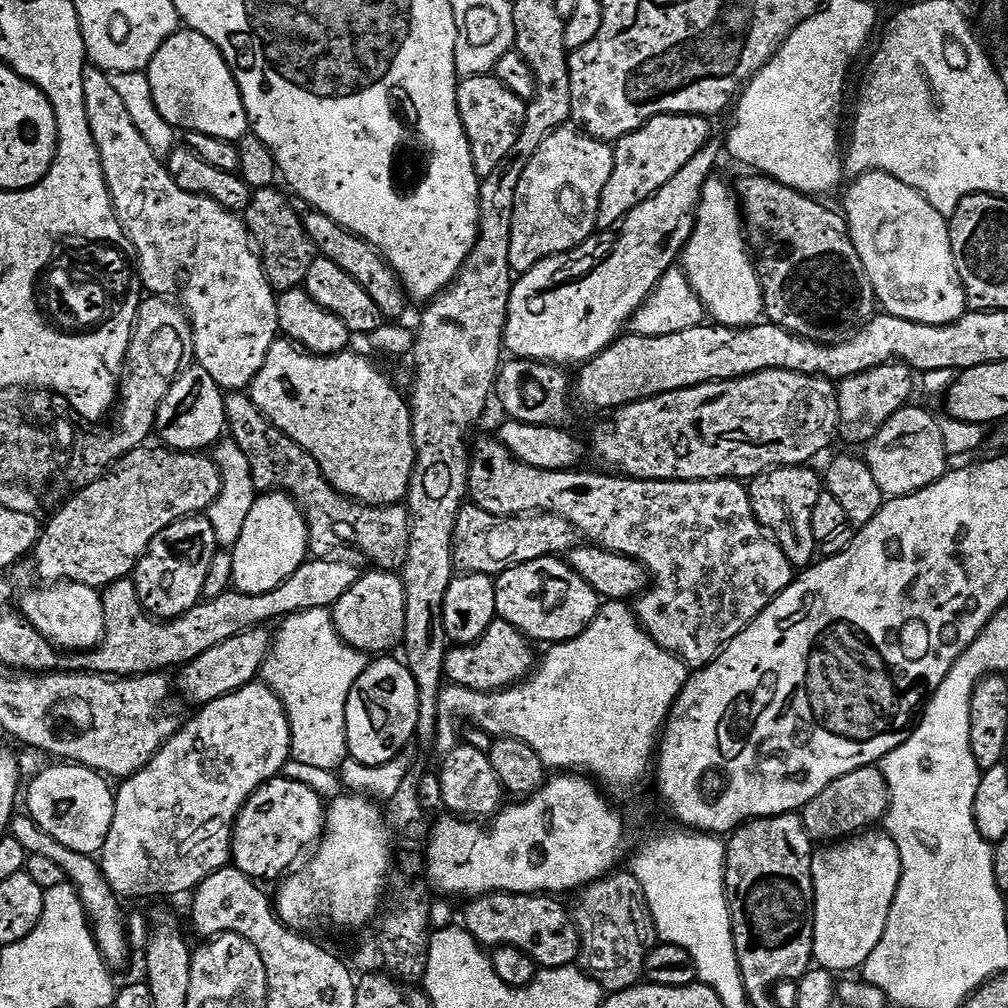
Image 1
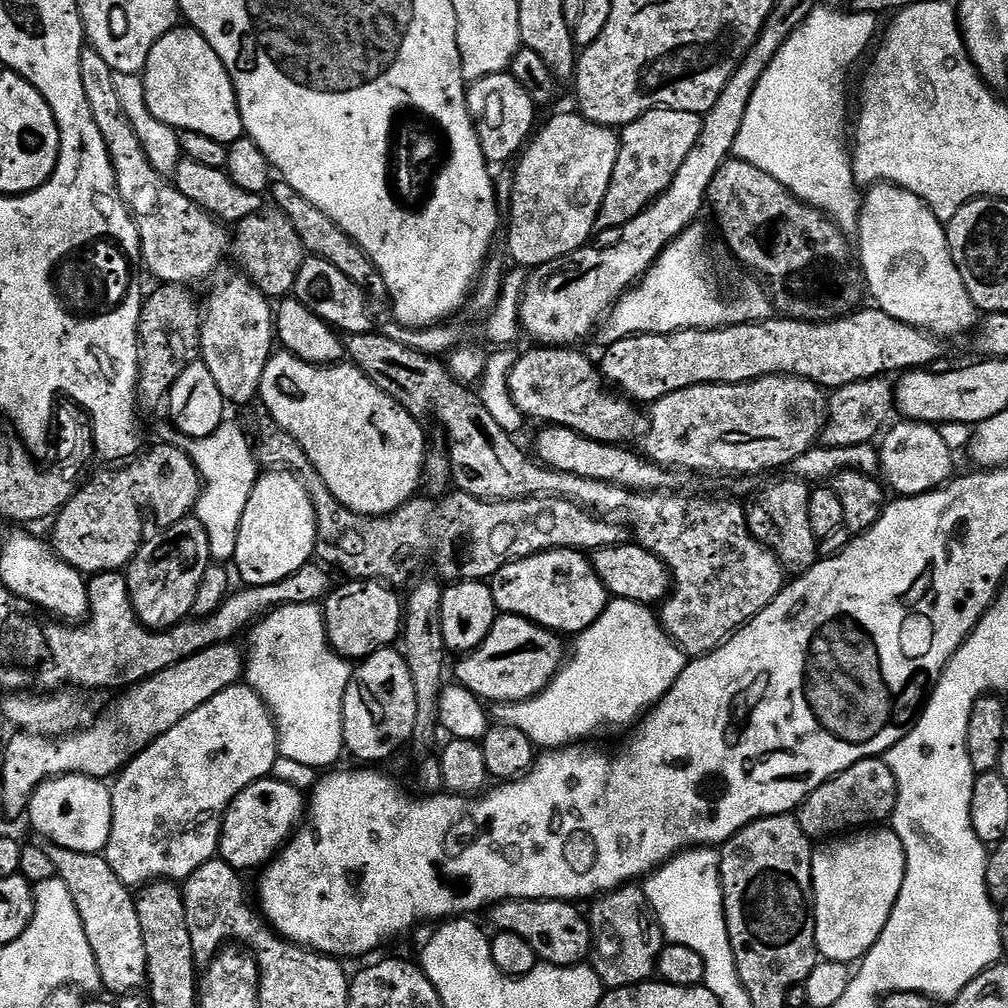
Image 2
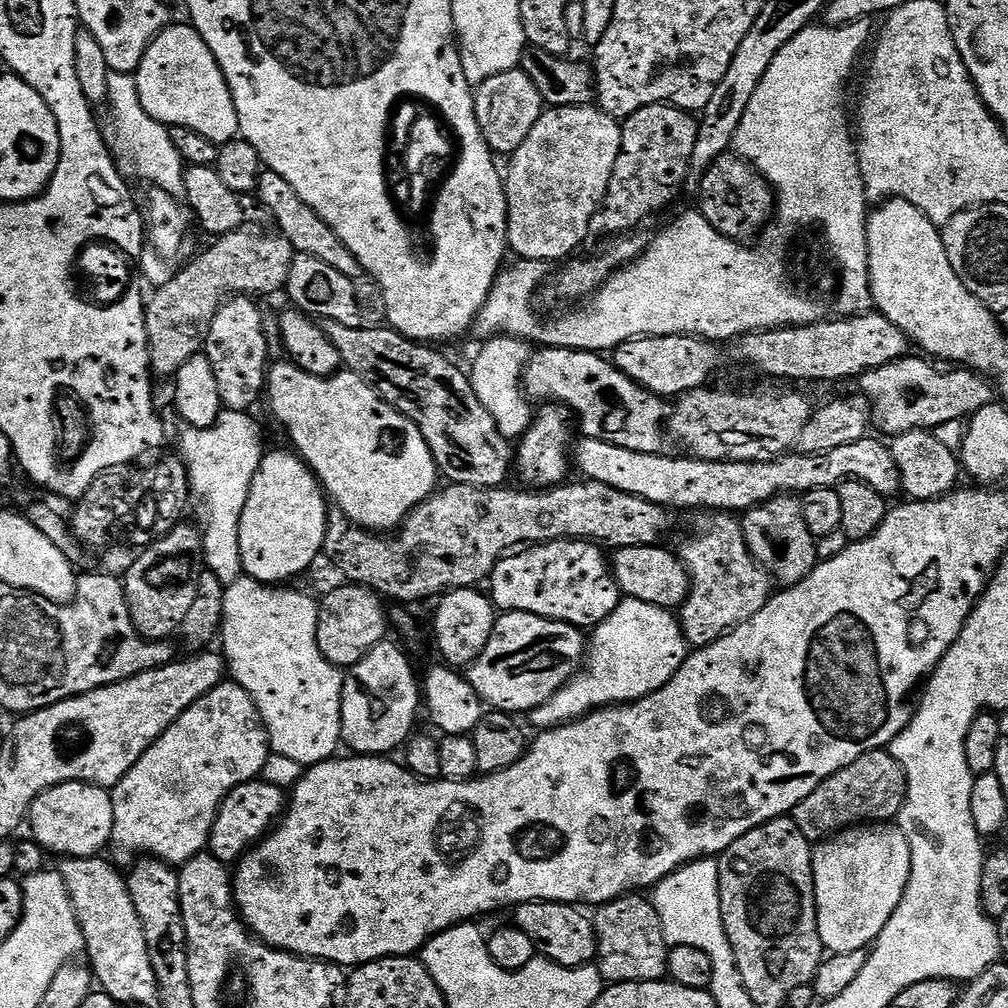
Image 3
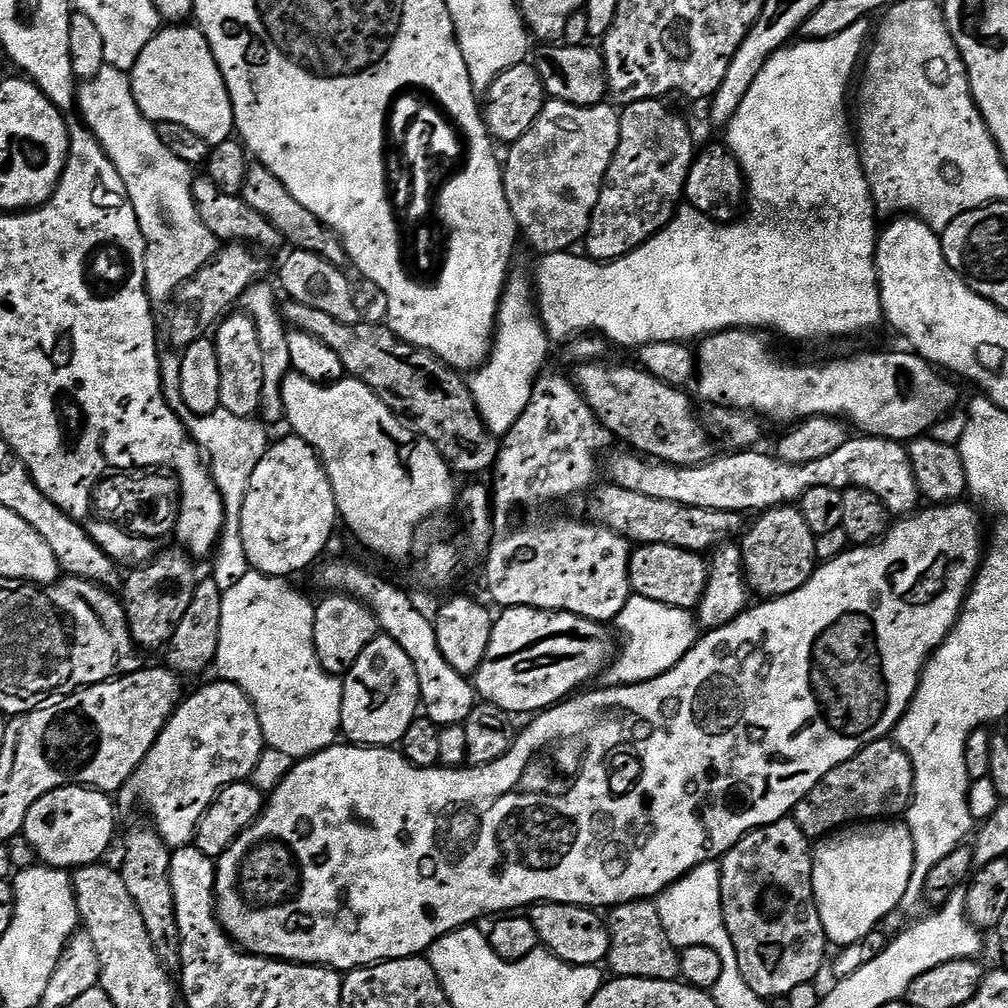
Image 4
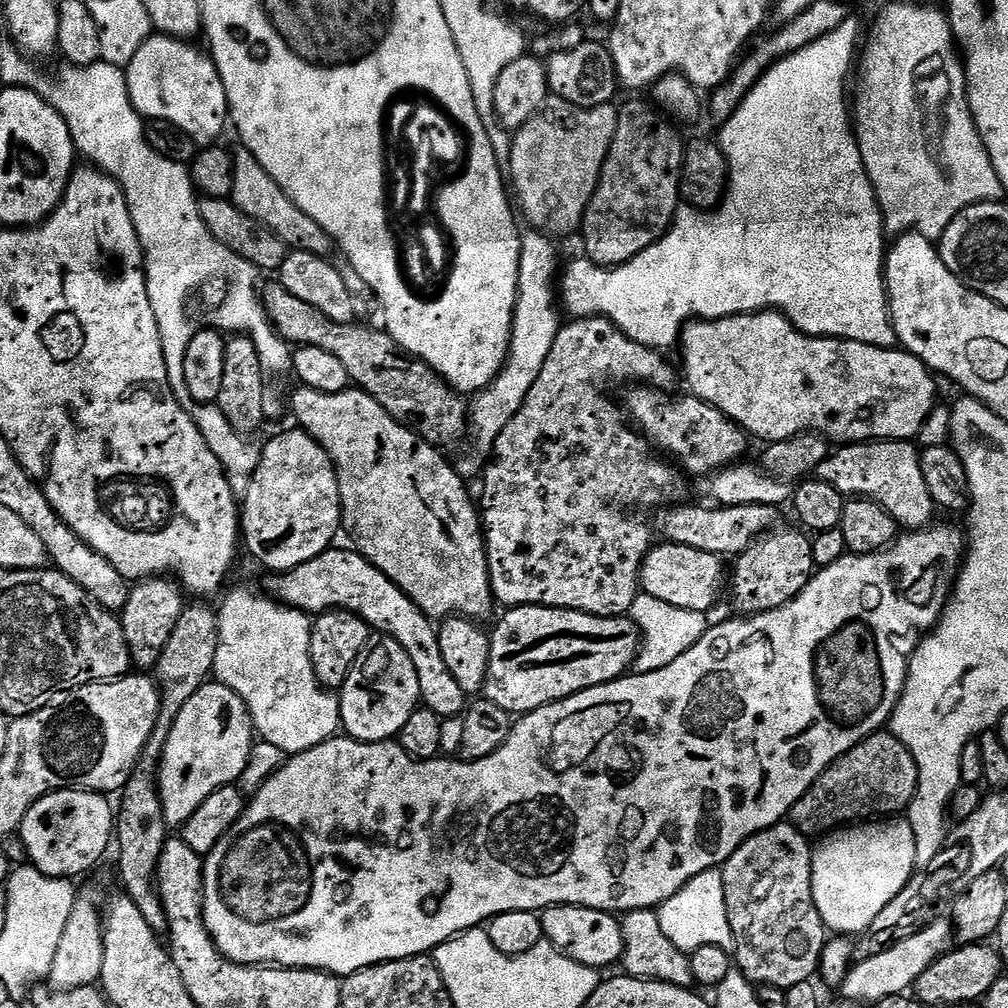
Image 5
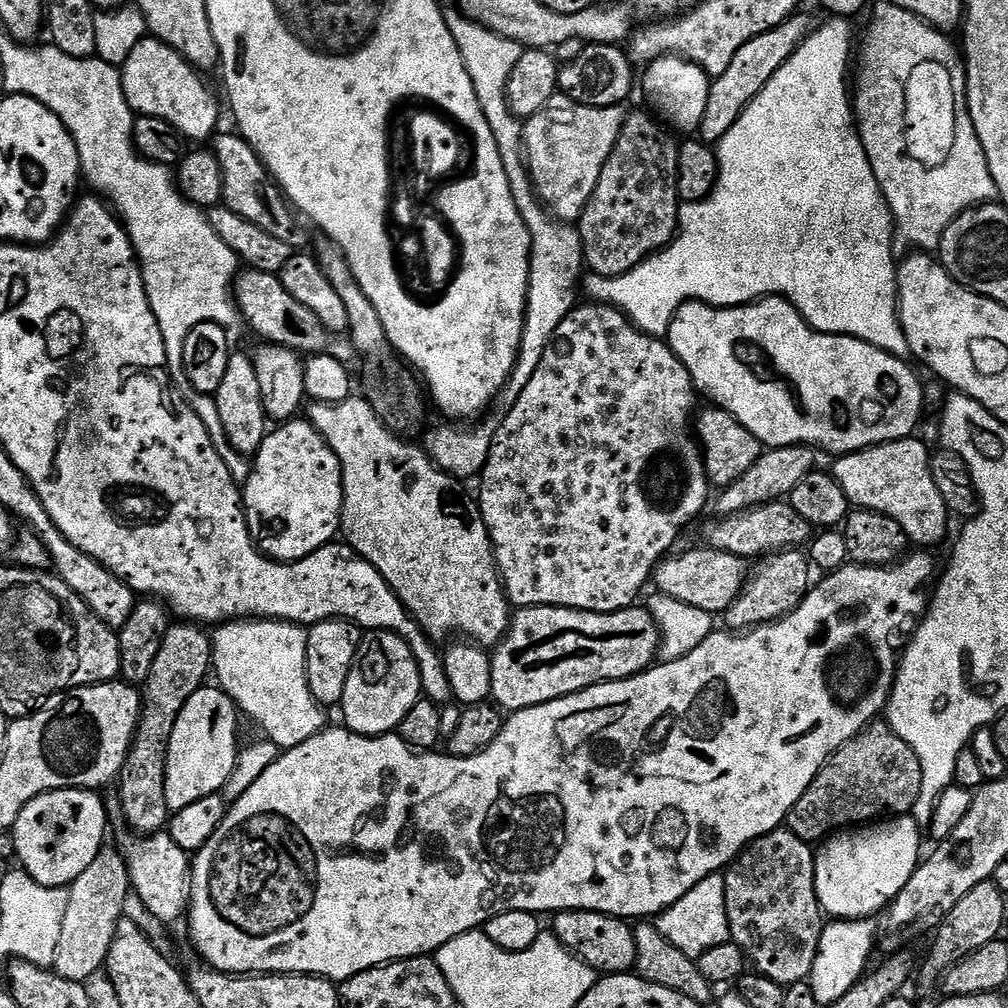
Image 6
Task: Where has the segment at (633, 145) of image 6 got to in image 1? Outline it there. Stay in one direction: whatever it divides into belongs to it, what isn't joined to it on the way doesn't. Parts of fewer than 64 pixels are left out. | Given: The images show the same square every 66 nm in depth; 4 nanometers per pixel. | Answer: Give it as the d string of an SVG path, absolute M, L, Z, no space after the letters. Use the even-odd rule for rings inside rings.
M655 116L638 130L615 141L614 170L598 202L597 229L615 229L634 206L642 206L646 198L662 190L662 186L666 186L666 182L670 182L670 178L710 142L708 124L703 116Z

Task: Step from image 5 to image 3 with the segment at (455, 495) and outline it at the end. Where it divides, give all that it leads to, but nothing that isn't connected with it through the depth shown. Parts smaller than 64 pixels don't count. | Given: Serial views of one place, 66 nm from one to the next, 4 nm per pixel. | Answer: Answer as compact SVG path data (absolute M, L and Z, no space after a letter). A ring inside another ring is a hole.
M276 362L266 376L266 404L267 400L277 422L284 424L288 431L291 447L315 472L331 503L357 528L367 528L377 534L391 533L399 529L408 514L423 500L437 491L438 469L422 430L397 408L389 406L353 372L341 370L333 377L315 376L306 374L306 370L297 364Z

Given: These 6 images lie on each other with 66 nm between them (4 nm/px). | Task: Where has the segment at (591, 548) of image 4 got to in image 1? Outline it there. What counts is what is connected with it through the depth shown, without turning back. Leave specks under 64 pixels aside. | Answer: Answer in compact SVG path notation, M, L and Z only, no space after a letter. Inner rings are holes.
M555 555L547 556L546 558L538 558L534 562L526 562L525 564L519 564L514 566L510 570L501 572L499 576L495 577L496 581L496 614L499 619L510 622L510 626L514 626L523 636L528 637L533 642L539 642L541 640L544 646L551 646L553 644L565 644L567 640L573 640L583 634L589 626L594 622L594 618L600 612L600 606L602 603L601 596L596 593L578 573L568 564L567 559L557 558Z

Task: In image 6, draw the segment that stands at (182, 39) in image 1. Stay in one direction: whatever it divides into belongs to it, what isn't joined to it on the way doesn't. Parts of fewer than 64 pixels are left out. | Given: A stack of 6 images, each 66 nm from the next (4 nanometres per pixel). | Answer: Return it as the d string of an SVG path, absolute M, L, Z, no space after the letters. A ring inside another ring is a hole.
M146 38L138 42L138 46L130 50L130 58L126 58L122 65L122 75L126 102L131 106L133 113L162 118L192 142L204 142L204 139L207 141L217 131L220 104L208 93L208 88L200 77L203 75L186 57L162 41Z

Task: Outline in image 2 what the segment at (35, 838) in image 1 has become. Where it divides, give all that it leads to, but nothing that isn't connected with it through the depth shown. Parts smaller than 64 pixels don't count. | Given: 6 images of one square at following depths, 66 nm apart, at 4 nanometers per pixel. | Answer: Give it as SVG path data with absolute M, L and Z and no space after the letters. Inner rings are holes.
M49 843L46 848L50 862L54 862L56 876L70 886L74 906L82 918L90 950L98 962L100 983L115 994L136 994L147 985L146 942L142 942L142 922L138 922L136 896L110 870L110 862L94 852L66 850Z

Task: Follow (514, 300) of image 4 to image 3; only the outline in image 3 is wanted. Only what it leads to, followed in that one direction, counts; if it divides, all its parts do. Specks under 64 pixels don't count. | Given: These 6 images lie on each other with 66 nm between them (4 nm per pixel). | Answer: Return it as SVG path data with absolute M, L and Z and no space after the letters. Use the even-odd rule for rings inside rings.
M501 335L483 341L479 345L480 353L472 360L470 379L474 386L474 394L478 394L478 402L490 410L490 418L498 422L498 430L508 441L519 441L532 425L534 415L533 405L524 390L524 371L528 359L532 357L533 349L528 341L518 337Z

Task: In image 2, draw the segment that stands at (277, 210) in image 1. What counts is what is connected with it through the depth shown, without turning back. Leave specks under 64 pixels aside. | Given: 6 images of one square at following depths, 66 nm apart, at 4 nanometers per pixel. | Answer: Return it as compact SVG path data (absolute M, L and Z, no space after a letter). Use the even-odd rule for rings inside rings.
M261 210L235 225L234 232L234 256L236 252L237 262L244 267L243 275L261 288L265 296L287 297L295 289L298 270L302 270L306 259L304 243L290 218L275 210Z

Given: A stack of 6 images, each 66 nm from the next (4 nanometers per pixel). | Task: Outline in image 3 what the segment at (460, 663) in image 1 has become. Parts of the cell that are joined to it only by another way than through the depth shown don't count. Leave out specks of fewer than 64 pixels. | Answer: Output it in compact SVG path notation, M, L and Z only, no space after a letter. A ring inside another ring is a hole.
M506 612L497 615L490 642L486 642L486 650L478 659L468 665L466 679L489 709L531 714L580 671L585 659L586 636L581 629L538 614Z

